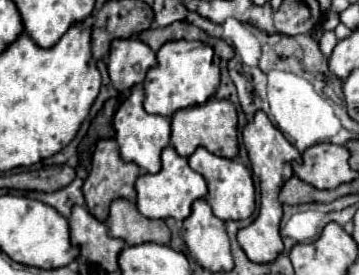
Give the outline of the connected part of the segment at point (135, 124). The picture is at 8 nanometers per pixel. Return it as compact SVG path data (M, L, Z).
M142 85L132 87L130 97L118 107L114 115L114 129L116 129L116 141L120 145L120 155L124 161L136 163L146 173L158 173L160 171L160 153L170 143L170 121L162 115L150 115L142 107L144 103L144 89Z

